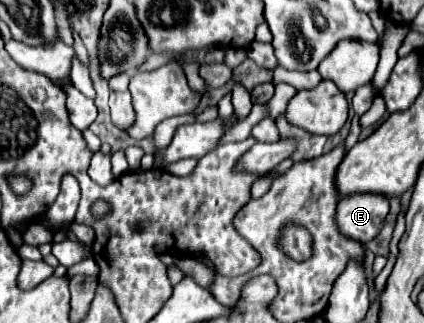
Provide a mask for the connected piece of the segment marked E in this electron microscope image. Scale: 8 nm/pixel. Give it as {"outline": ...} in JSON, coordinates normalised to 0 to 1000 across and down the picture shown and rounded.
{"outline":[[[825,604],[797,622],[792,690],[797,715],[821,740],[844,740],[849,752],[877,746],[915,666],[915,616],[901,604]]]}

